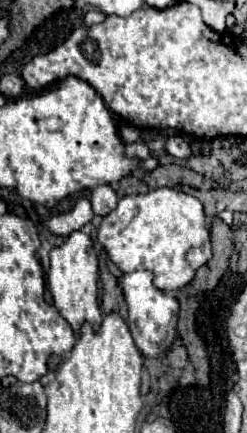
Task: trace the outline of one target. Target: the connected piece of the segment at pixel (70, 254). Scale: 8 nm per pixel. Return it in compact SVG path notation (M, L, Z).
M73 231L61 247L51 251L51 269L47 275L47 285L53 295L53 303L55 303L57 311L73 327L75 337L79 337L83 323L89 323L97 331L97 327L103 321L98 302L98 271L98 258L93 251L93 241L89 235L85 235L81 231Z

